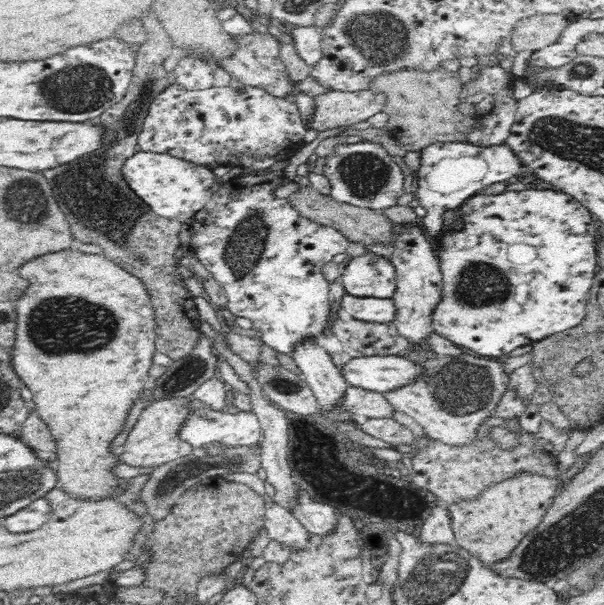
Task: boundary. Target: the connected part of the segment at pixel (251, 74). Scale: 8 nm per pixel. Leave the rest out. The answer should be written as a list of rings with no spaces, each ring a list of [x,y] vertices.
[[[255,32],[253,34],[236,36],[238,49],[229,57],[221,61],[221,67],[225,69],[236,85],[253,86],[280,98],[291,98],[293,95],[308,95],[316,99],[320,95],[326,95],[332,90],[320,85],[311,74],[300,82],[294,82],[289,76],[285,63],[281,60],[281,42],[274,36]]]

